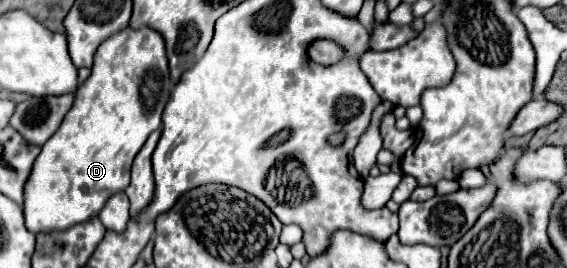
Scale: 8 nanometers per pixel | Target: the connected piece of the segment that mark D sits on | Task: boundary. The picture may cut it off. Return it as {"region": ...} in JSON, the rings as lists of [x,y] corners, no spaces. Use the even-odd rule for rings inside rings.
{"region":[[[126,28],[114,36],[110,36],[108,40],[104,40],[100,44],[100,48],[96,50],[96,56],[94,56],[94,66],[92,66],[92,74],[90,78],[76,90],[76,100],[74,100],[74,106],[72,110],[68,112],[68,116],[62,120],[60,128],[54,132],[54,136],[42,146],[42,152],[40,156],[36,158],[34,166],[32,166],[32,172],[28,176],[28,182],[26,182],[26,188],[24,188],[24,218],[26,218],[26,228],[32,232],[32,234],[48,234],[48,232],[60,232],[60,230],[66,230],[66,228],[72,228],[74,224],[82,224],[82,222],[88,222],[92,220],[94,216],[100,214],[100,208],[104,208],[106,200],[110,196],[114,196],[116,192],[122,192],[126,190],[126,186],[130,184],[130,166],[132,166],[132,160],[134,156],[140,152],[140,148],[144,146],[146,138],[150,136],[150,132],[154,132],[156,128],[162,126],[162,112],[164,112],[164,106],[168,102],[168,96],[170,96],[170,90],[172,90],[172,82],[170,82],[170,76],[168,76],[168,58],[166,58],[166,50],[164,50],[164,40],[158,32],[150,30],[150,28],[140,28],[140,30],[132,30],[132,28]]]}

